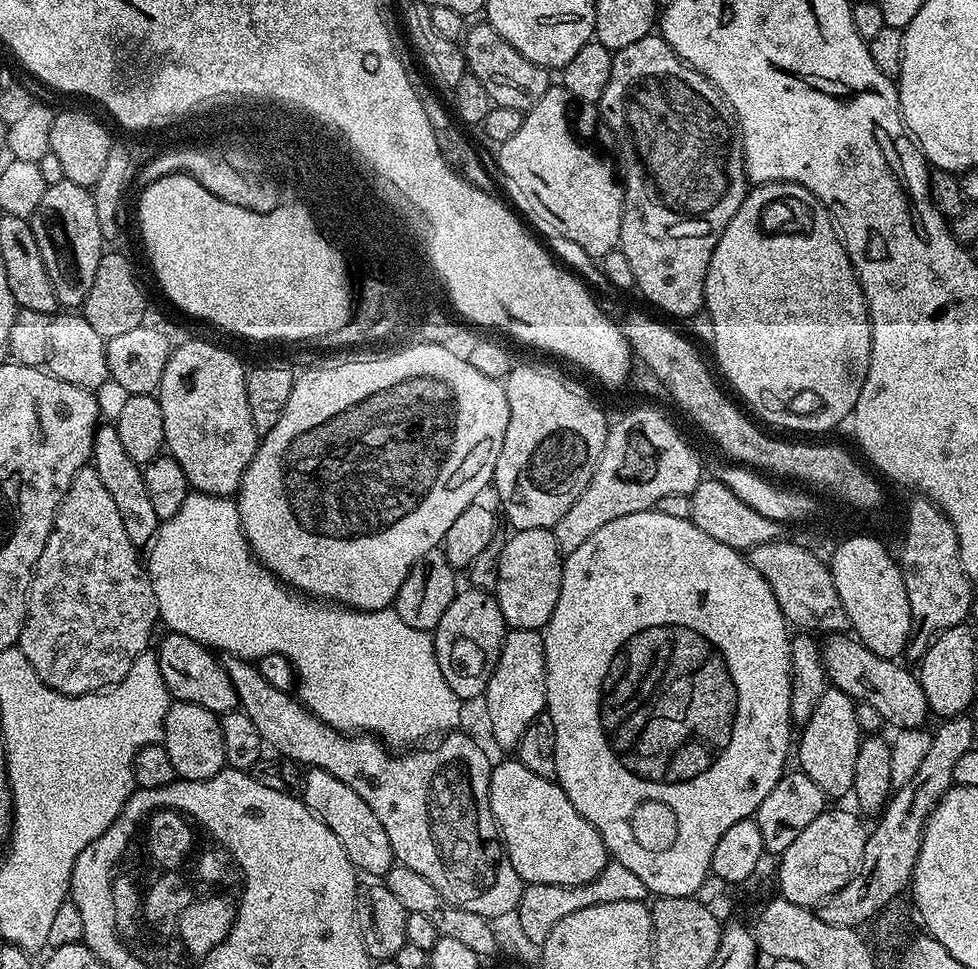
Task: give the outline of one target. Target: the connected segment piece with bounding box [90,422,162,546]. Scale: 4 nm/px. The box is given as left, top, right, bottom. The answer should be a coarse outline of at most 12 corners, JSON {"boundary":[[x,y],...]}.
{"boundary":[[115,423],[97,427],[90,464],[122,517],[126,538],[151,545],[162,522],[144,469]]}

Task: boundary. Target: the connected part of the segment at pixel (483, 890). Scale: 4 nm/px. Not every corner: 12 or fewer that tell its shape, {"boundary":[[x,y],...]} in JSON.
{"boundary":[[225,655],[273,753],[321,768],[382,822],[399,863],[497,918],[525,882],[464,730],[397,754],[331,728]]}

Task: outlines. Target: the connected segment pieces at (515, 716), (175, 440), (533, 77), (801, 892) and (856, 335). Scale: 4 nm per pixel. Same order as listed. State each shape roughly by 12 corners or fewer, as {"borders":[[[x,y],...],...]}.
{"borders":[[[513,628],[486,686],[488,728],[515,750],[545,711],[544,638]],[[176,344],[160,379],[167,455],[235,497],[258,447],[246,364]],[[491,24],[465,31],[467,71],[493,105],[527,110],[549,69],[518,54]],[[829,807],[779,853],[785,900],[815,909],[854,878],[869,829]],[[757,184],[704,283],[719,375],[828,432],[872,353],[824,203]]]}

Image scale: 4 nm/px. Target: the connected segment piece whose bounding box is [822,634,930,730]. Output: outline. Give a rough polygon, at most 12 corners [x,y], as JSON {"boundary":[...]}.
{"boundary":[[832,634],[822,659],[831,687],[874,706],[893,729],[925,727],[913,669]]}

